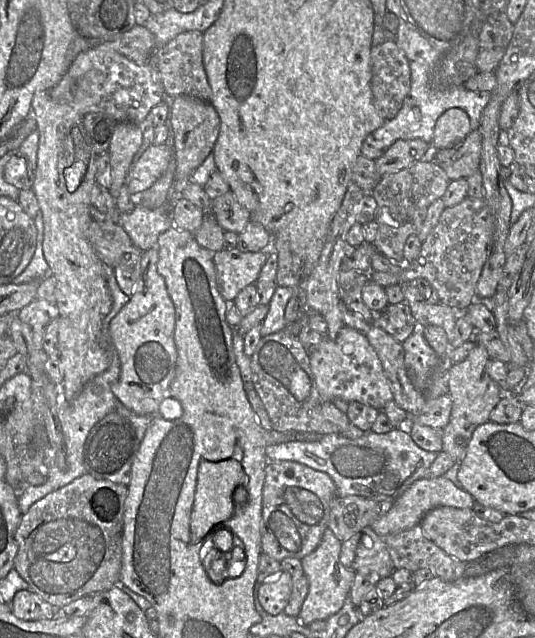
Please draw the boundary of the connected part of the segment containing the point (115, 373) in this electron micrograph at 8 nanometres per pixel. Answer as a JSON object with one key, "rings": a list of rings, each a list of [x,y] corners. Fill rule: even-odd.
{"rings":[[[114,274],[110,275],[108,278],[108,288],[112,297],[112,307],[109,313],[103,319],[99,343],[101,347],[110,354],[110,366],[104,372],[96,375],[89,382],[87,382],[80,393],[71,402],[65,401],[62,393],[60,392],[60,388],[58,387],[58,395],[56,397],[57,414],[63,433],[67,467],[66,469],[61,470],[56,466],[55,463],[48,465],[47,473],[45,476],[46,481],[44,484],[39,486],[26,486],[26,488],[19,493],[19,496],[17,497],[17,503],[22,514],[25,514],[32,506],[32,504],[34,504],[36,501],[40,500],[47,494],[63,486],[66,486],[73,480],[87,473],[83,456],[84,444],[87,436],[96,423],[98,423],[107,414],[115,411],[116,409],[117,398],[113,394],[111,386],[119,378],[120,361],[118,353],[111,341],[111,337],[109,334],[109,325],[111,320],[117,315],[120,309],[129,301],[130,296],[127,296],[125,293],[122,292],[117,284]]]}

